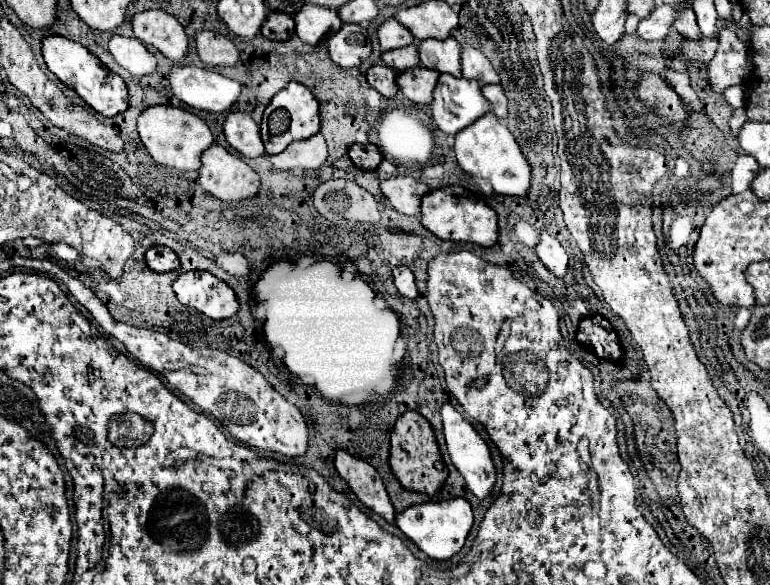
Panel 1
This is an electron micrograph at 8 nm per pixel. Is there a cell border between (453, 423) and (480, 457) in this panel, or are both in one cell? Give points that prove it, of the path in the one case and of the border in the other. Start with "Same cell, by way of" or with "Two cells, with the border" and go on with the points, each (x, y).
Same cell, by way of (469, 437)

